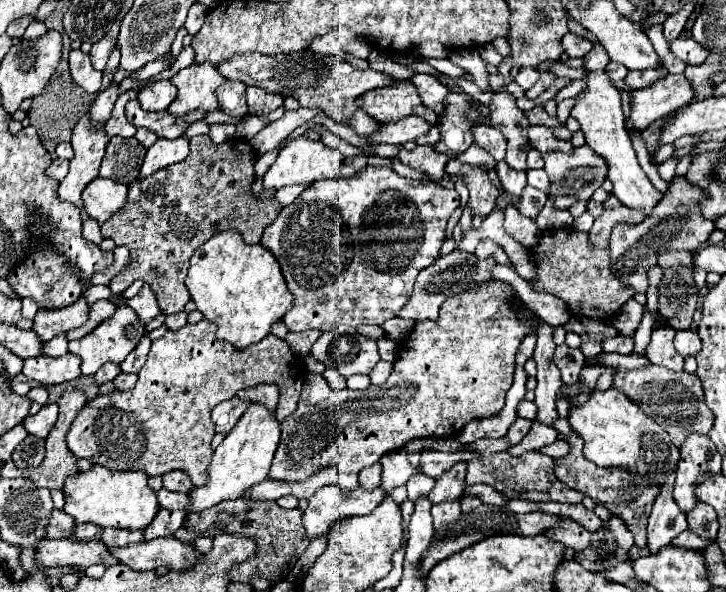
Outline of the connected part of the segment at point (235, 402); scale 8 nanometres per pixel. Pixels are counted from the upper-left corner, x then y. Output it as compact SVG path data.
M232 397L232 399L226 399L226 401L218 403L212 409L212 421L216 425L216 433L228 435L248 407L250 407L250 403L240 401L238 397Z

